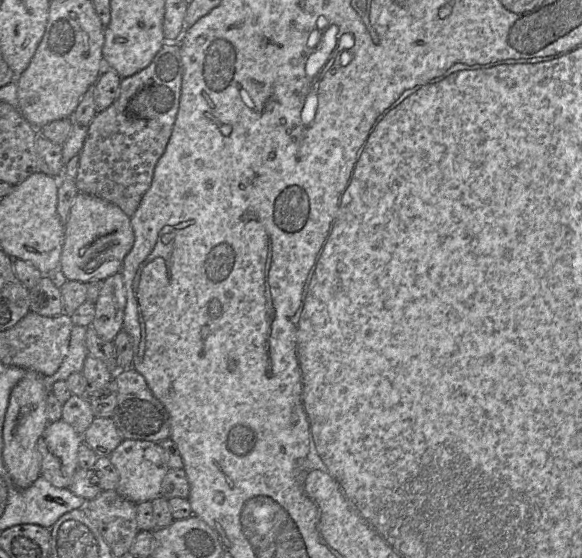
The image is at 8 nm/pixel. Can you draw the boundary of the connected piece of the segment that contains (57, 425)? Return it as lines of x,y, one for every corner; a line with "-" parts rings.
62,419
49,423
38,439
40,472
57,488
68,488
78,469
78,449
83,436

